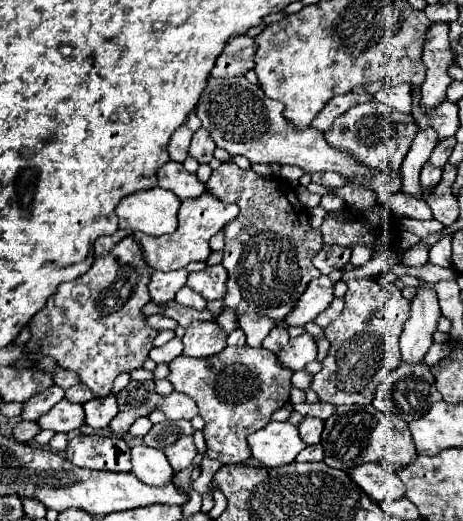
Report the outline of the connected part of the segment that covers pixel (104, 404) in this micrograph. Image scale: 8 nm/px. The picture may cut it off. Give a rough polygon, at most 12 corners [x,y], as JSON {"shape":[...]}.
{"shape":[[116,396],[84,404],[86,424],[106,428],[118,412]]}

